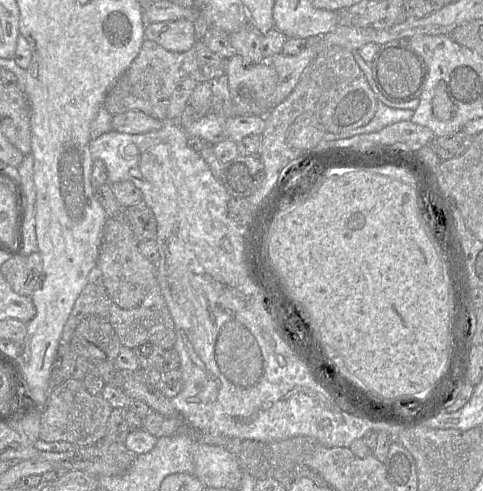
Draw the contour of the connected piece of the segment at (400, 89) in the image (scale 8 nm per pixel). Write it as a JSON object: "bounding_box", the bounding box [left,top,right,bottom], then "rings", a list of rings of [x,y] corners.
{"bounding_box":[371,38,427,103],"rings":[[[398,38],[380,45],[371,62],[371,68],[373,79],[380,92],[386,99],[395,103],[405,103],[419,98],[423,90],[421,84],[422,82],[425,84],[427,79],[426,64],[422,56],[411,47],[409,38]]]}

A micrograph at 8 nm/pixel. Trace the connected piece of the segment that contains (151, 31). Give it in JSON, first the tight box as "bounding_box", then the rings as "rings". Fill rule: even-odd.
{"bounding_box":[145,21,196,52],"rings":[[[192,21],[147,22],[145,38],[172,52],[186,52],[196,43],[195,27]]]}

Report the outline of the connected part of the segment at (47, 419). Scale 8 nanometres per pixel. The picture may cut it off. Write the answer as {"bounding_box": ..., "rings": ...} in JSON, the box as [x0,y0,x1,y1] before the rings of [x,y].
{"bounding_box":[39,378,113,446],"rings":[[[70,378],[50,390],[41,413],[39,439],[45,442],[65,441],[75,446],[100,444],[105,438],[112,410],[113,407],[101,395],[89,394],[83,381]]]}

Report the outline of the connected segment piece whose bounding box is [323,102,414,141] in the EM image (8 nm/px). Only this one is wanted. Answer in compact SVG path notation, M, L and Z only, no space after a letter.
M378 102L377 111L371 121L365 126L337 134L326 132L325 141L351 138L359 134L369 134L382 130L383 128L401 121L410 121L414 111L405 109L393 109Z

